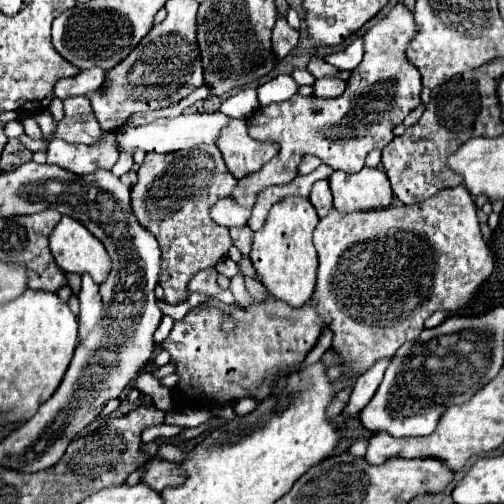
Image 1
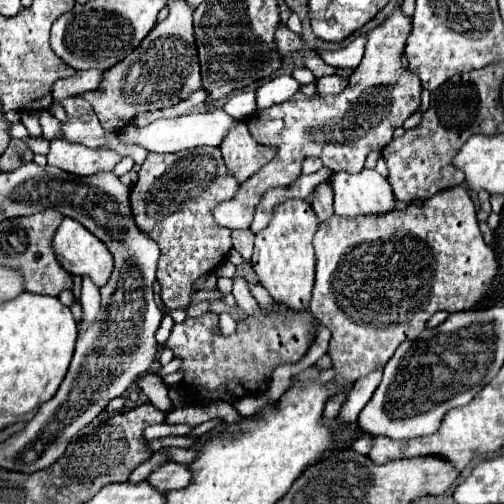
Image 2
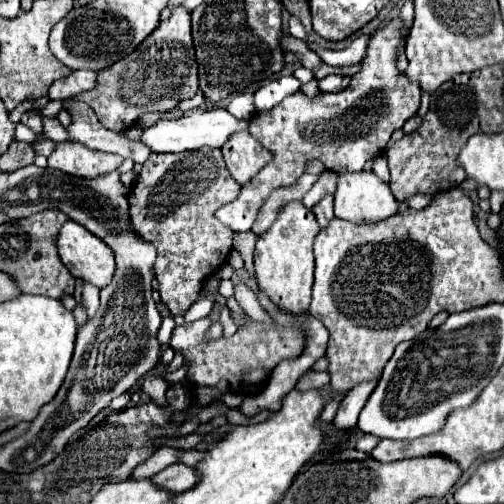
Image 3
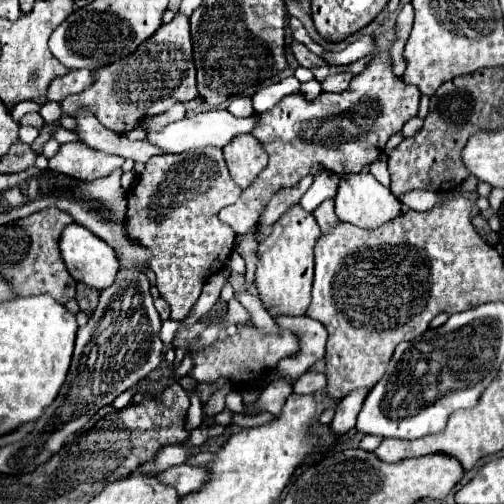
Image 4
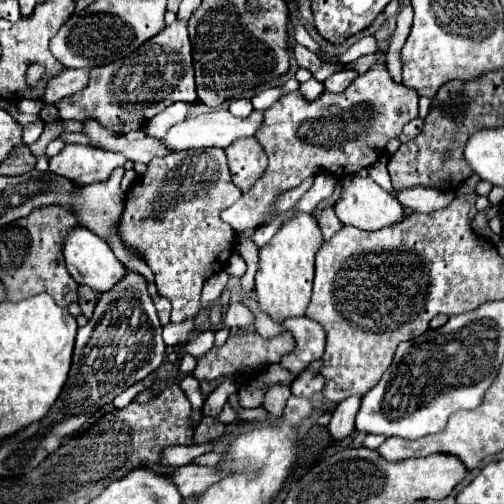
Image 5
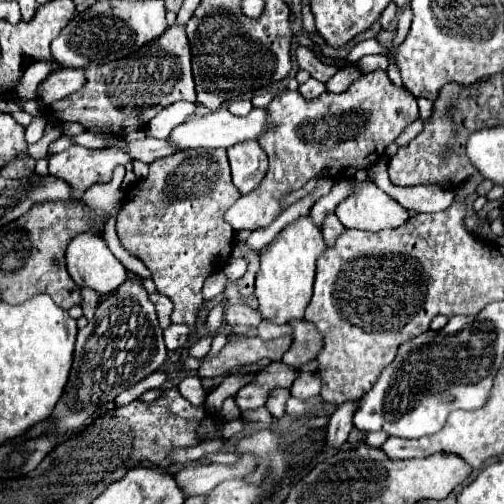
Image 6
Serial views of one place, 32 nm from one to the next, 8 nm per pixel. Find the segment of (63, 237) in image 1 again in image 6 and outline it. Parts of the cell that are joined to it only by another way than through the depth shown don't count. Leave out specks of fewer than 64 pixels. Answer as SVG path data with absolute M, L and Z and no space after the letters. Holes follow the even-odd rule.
M88 232L70 240L66 264L72 280L80 288L92 288L102 296L112 294L126 280L126 268L114 258L106 242Z

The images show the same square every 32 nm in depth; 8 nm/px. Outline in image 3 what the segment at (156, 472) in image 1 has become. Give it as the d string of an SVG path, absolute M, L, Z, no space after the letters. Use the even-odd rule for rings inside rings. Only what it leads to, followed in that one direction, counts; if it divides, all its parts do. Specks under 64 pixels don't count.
M172 464L166 470L152 476L152 480L166 490L186 492L186 490L192 490L198 484L200 474L196 472L196 468L190 468L186 464Z

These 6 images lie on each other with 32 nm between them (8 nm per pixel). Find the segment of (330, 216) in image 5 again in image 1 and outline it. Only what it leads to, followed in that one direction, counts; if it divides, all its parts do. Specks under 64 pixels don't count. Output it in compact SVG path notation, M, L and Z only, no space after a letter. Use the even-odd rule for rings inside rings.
M320 180L314 184L314 188L310 192L310 202L316 208L320 218L328 216L328 212L332 210L332 192L328 188L328 180Z

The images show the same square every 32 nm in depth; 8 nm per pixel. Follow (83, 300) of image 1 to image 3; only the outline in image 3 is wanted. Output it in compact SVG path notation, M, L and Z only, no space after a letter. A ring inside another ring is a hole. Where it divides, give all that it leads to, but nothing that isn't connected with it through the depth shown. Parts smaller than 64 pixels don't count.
M84 284L84 304L86 304L86 314L88 314L88 318L92 318L94 314L96 314L96 310L98 310L98 288L96 286L92 286L92 284Z

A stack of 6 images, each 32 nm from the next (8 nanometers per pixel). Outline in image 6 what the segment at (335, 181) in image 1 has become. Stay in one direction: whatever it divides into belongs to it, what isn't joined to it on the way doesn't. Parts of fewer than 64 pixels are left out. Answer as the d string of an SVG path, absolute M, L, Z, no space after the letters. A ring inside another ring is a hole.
M358 182L356 194L346 198L336 208L336 216L346 228L374 232L384 228L396 228L410 218L406 208L394 202L372 182Z

